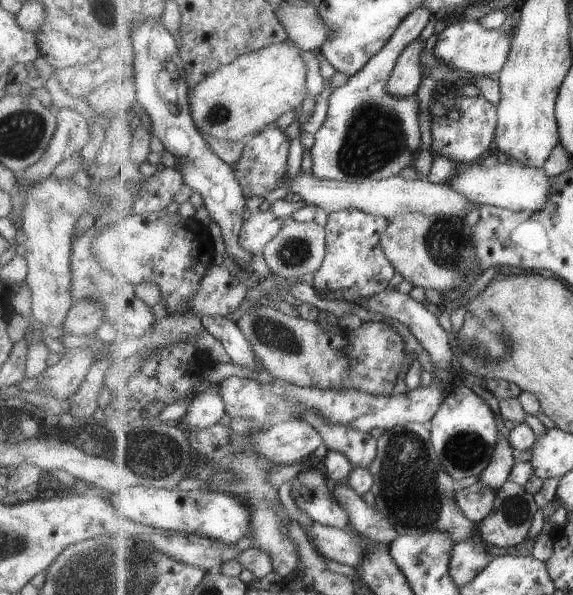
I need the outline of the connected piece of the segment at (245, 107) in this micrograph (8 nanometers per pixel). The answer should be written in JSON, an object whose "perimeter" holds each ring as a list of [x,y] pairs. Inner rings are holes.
{"perimeter":[[[287,39],[283,44],[271,44],[263,50],[241,56],[235,62],[213,72],[195,90],[190,90],[193,116],[200,131],[207,136],[231,142],[246,142],[251,138],[251,134],[258,135],[273,126],[290,108],[299,108],[311,94],[308,82],[309,64],[303,58],[303,49],[296,42],[291,46],[291,40]]]}

